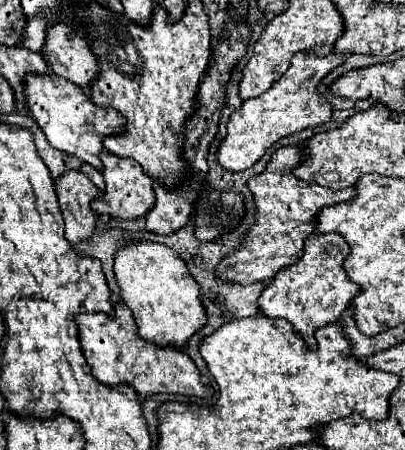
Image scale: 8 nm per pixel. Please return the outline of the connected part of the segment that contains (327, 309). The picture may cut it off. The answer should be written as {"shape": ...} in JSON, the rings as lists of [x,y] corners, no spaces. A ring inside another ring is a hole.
{"shape":[[[335,232],[329,234],[311,234],[305,240],[305,250],[299,264],[281,270],[263,290],[259,298],[259,308],[269,318],[285,318],[301,334],[309,348],[314,349],[313,334],[317,328],[337,322],[341,312],[351,306],[351,300],[361,292],[355,282],[345,274],[343,262],[349,254],[349,244]]]}

